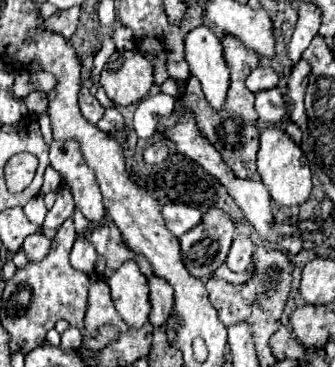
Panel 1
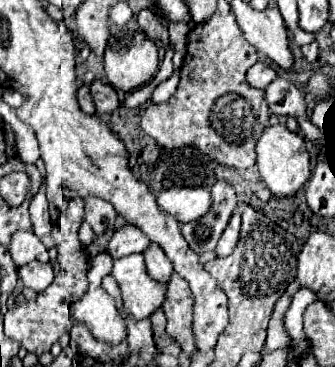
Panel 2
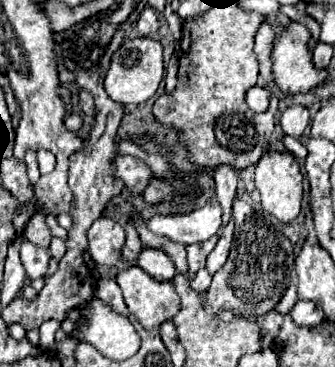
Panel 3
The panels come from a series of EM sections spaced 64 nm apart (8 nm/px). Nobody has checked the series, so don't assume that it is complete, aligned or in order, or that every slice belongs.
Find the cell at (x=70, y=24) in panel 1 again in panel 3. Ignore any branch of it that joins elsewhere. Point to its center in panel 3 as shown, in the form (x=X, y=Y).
(x=61, y=16)

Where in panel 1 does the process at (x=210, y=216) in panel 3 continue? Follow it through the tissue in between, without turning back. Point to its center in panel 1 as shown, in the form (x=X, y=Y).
(x=179, y=217)

